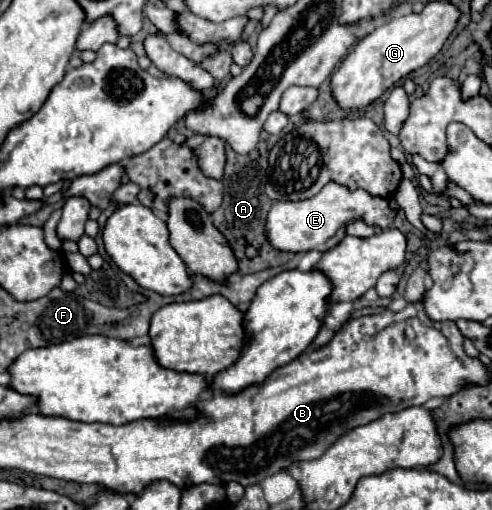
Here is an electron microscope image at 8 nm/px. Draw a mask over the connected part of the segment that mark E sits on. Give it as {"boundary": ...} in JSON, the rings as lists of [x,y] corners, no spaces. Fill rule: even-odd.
{"boundary":[[[329,182],[317,196],[299,202],[273,202],[267,220],[265,234],[269,244],[281,252],[327,252],[339,244],[345,236],[345,226],[353,220],[363,220],[367,224],[389,228],[393,224],[395,210],[389,208],[385,198],[369,196],[365,190],[349,190],[341,184]]]}

